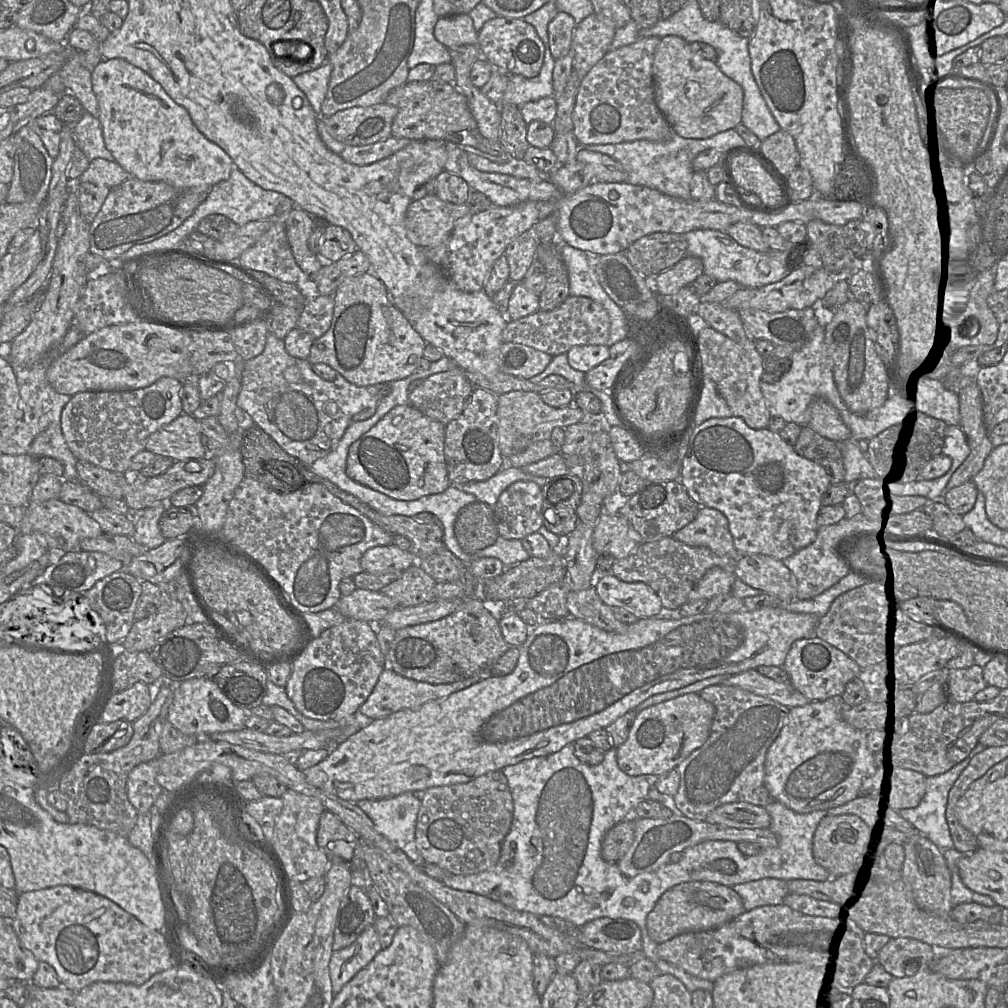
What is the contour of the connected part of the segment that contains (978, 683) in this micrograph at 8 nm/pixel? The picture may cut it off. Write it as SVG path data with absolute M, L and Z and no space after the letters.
M973 665L969 668L951 669L946 684L948 701L968 702L976 693L983 690L987 683L983 677L983 667Z

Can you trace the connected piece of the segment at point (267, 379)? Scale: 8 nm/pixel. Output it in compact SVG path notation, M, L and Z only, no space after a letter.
M269 331L263 352L245 363L237 405L244 409L254 423L286 453L298 459L303 465L311 467L317 459L327 456L336 449L356 414L372 405L378 406L382 399L379 387L382 384L386 383L359 387L348 382L340 374L337 374L334 380L326 381L313 371L308 360L290 356L285 350L284 341Z

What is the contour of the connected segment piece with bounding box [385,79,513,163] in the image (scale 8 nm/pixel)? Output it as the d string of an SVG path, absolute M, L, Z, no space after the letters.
M434 79L408 81L393 89L387 95L385 103L398 109L391 127L391 135L394 137L410 140L444 140L446 143L457 145L463 151L475 153L496 163L505 163L513 158L498 141L490 141L480 134L466 97L454 83Z

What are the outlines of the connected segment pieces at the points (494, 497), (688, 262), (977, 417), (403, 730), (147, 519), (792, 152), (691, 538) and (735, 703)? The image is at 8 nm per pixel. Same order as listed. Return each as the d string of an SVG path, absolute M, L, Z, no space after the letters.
M511 467L498 471L495 475L485 481L469 483L452 483L452 486L458 490L474 495L477 500L484 502L492 509L497 503L500 494L511 484L518 481L532 481L540 488L548 482L549 479L541 476L535 476L523 471L522 468Z
M685 255L672 267L649 279L658 297L670 296L681 288L689 286L703 273L703 263L700 258Z
M971 383L960 390L959 403L960 427L966 436L970 454L952 475L944 494L954 487L972 481L983 468L986 458L993 449L990 431L986 429L984 423L982 395L977 383Z
M763 607L757 610L742 610L734 613L701 613L682 617L677 620L665 620L657 617L639 618L629 625L624 634L607 632L583 620L567 617L558 620L540 621L537 626L530 627L525 642L519 647L519 658L514 670L505 676L488 676L463 690L454 692L447 697L431 700L418 708L407 708L394 712L386 717L372 721L360 729L343 743L330 750L329 755L318 764L305 769L306 780L311 785L333 794L343 800L357 802L362 799L383 799L400 795L404 792L426 790L434 786L452 785L469 782L481 775L504 767L517 764L539 756L548 756L560 751L569 743L587 737L591 732L606 728L630 710L635 709L647 698L676 690L708 677L716 675L736 675L760 666L783 667L791 645L802 638L816 636L814 630L821 618L814 614L789 612L780 607Z
M170 499L154 502L152 506L143 510L132 510L129 508L125 516L135 526L132 539L148 550L162 545L166 539L160 531L159 520L169 507L173 507L170 505Z
M782 129L761 141L760 150L786 179L799 166L799 153L795 140Z
M700 507L696 518L672 537L689 546L709 548L719 557L738 558L727 517L713 508Z
M722 683L704 688L699 695L714 705L715 716L710 736L704 745L693 751L675 768L680 782L673 798L679 812L690 819L704 821L711 811L722 804L747 802L765 807L775 801L765 783L766 753L785 724L790 708L739 687Z

